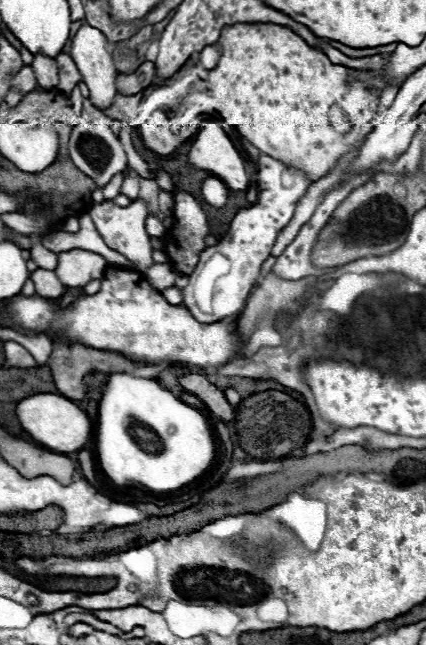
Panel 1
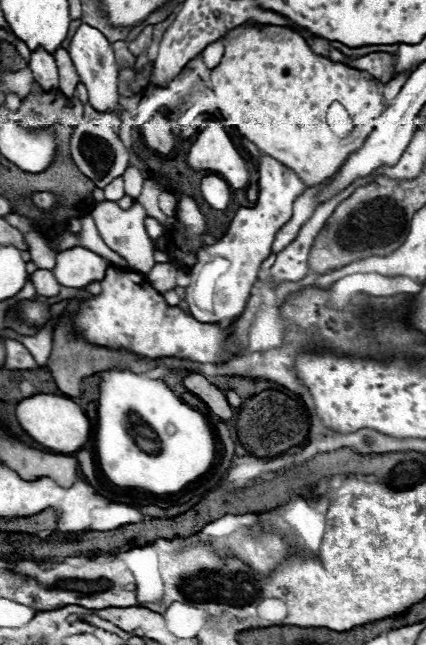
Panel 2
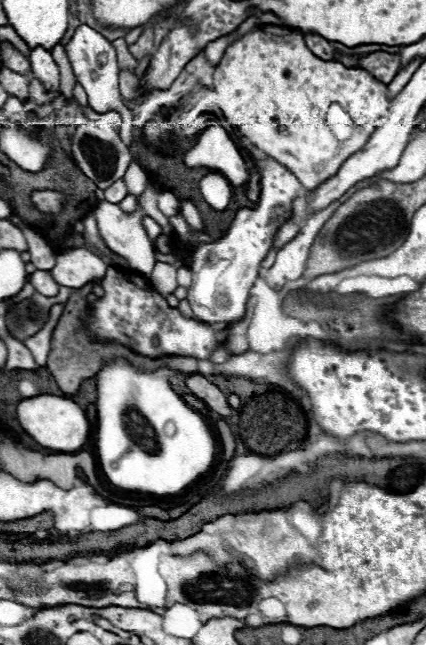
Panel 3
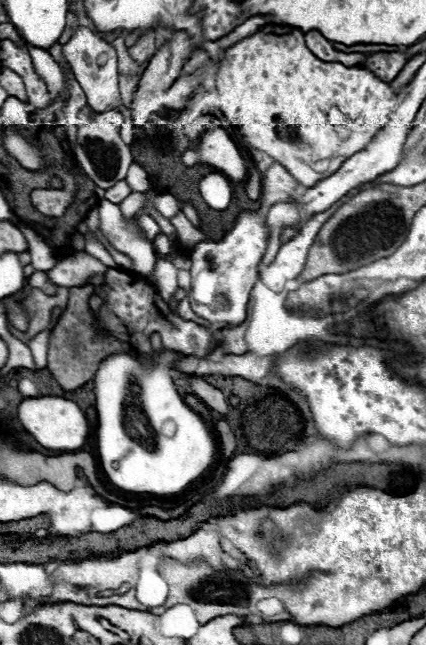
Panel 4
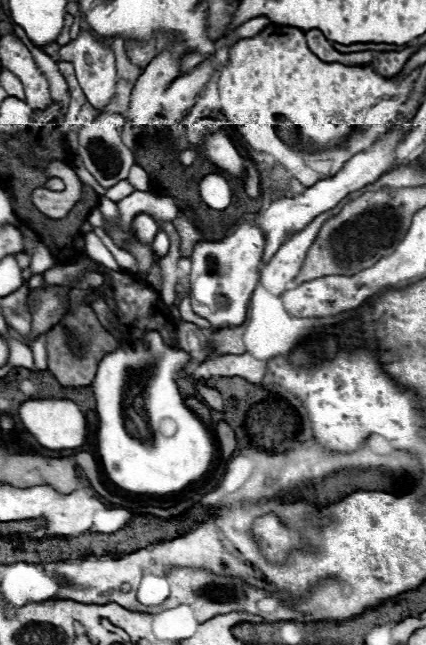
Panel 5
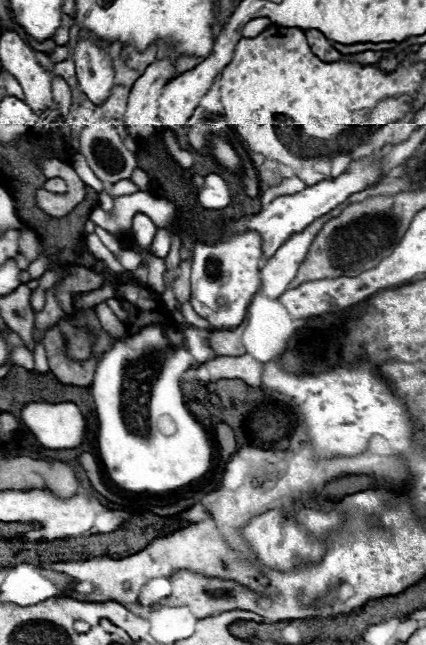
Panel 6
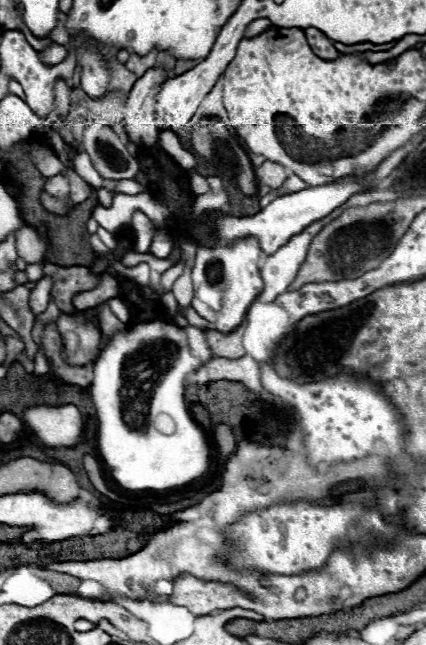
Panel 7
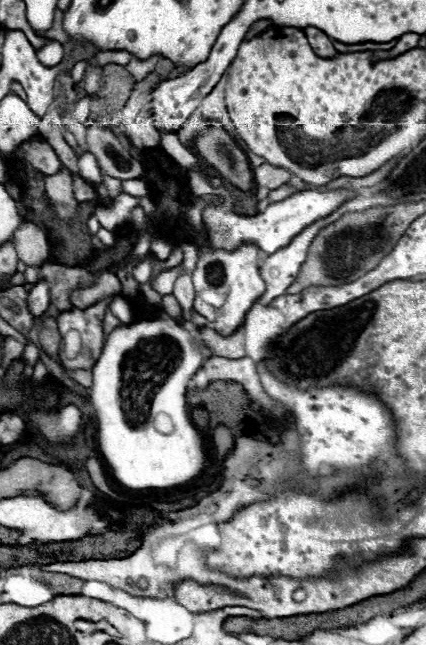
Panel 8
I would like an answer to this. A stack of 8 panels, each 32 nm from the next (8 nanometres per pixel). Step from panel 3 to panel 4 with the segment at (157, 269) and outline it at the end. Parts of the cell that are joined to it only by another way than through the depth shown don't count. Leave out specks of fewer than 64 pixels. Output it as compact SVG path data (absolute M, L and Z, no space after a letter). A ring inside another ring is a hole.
M158 260L152 276L154 276L154 286L156 286L156 290L158 290L160 296L168 302L168 300L174 296L174 292L178 290L178 282L176 282L178 270L174 268L172 262L168 262L168 260Z

